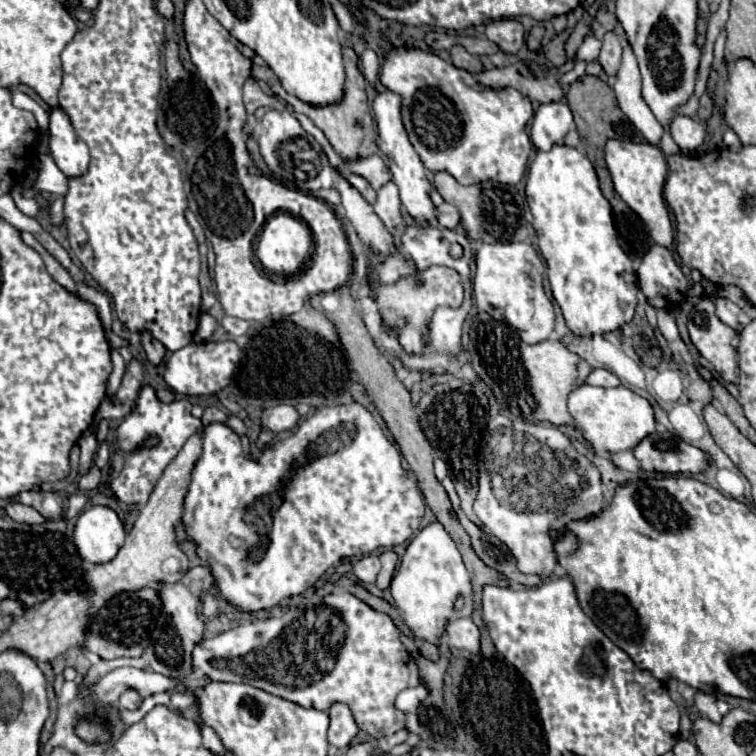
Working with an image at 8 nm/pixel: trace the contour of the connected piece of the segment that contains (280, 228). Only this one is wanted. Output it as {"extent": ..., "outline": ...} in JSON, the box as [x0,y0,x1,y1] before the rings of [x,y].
{"extent":[257,211,313,275],"outline":[[[279,211],[271,215],[257,239],[257,259],[267,271],[273,271],[277,275],[295,275],[301,271],[305,261],[309,261],[313,239],[307,235],[307,225],[303,221],[293,221],[293,217],[287,211]]]}

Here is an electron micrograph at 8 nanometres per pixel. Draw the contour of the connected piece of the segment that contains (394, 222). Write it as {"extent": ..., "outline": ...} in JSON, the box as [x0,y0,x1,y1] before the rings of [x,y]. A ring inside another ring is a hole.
{"extent":[373,183,403,227],"outline":[[[387,183],[385,187],[381,187],[377,191],[377,201],[375,201],[373,209],[387,227],[401,227],[403,225],[399,191],[393,183]]]}

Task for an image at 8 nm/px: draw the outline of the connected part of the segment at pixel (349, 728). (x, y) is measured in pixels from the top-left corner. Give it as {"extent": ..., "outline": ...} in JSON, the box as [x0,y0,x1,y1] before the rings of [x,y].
{"extent":[327,703,359,749],"outline":[[[333,703],[329,707],[329,733],[327,739],[333,747],[337,749],[345,749],[349,747],[351,739],[357,735],[359,727],[351,715],[351,709],[345,703]]]}

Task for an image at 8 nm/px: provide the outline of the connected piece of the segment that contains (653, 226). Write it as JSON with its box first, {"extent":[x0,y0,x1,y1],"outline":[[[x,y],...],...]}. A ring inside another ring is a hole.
{"extent":[605,139,673,247],"outline":[[[609,139],[605,145],[605,161],[611,171],[615,191],[621,199],[643,219],[649,227],[649,235],[657,245],[671,247],[673,245],[673,225],[667,211],[667,203],[663,199],[663,185],[667,177],[667,161],[659,147],[651,143],[633,143],[633,141],[617,141]]]}

